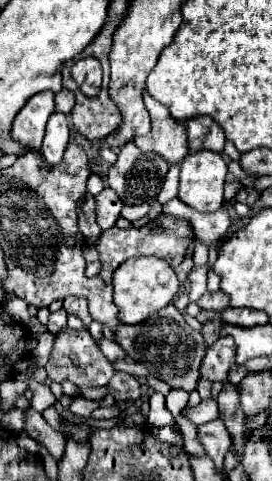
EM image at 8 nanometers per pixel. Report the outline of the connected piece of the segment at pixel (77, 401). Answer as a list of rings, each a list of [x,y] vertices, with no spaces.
[[[75,397],[75,399],[71,401],[71,405],[69,405],[69,411],[71,411],[77,419],[85,421],[85,419],[89,419],[91,411],[97,409],[97,407],[99,407],[99,401],[91,401],[91,399],[85,399],[85,397]]]

